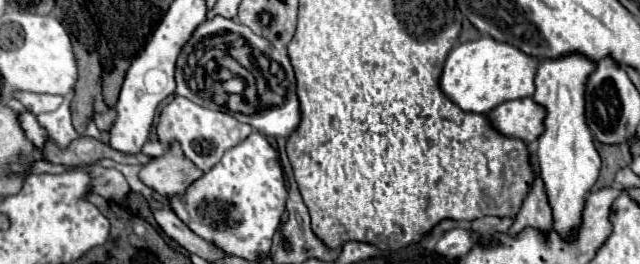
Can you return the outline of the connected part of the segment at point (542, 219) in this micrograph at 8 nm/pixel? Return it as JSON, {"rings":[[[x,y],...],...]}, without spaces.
{"rings":[[[531,155],[531,167],[535,173],[535,181],[531,185],[531,191],[527,193],[527,197],[523,199],[521,211],[515,217],[513,227],[509,229],[509,233],[517,233],[517,229],[523,229],[525,225],[537,225],[537,229],[551,229],[553,223],[553,215],[551,215],[551,205],[545,193],[545,185],[543,179],[539,175],[539,163],[537,157]]]}

